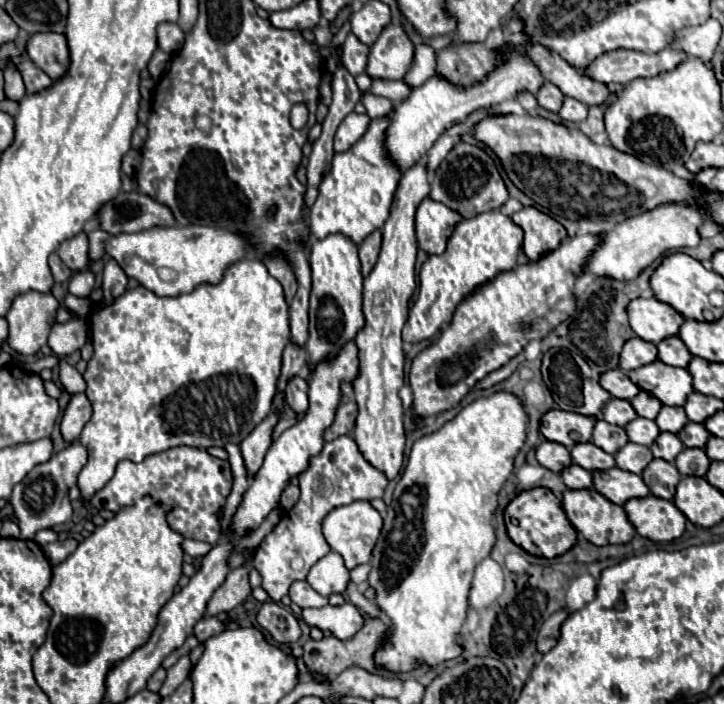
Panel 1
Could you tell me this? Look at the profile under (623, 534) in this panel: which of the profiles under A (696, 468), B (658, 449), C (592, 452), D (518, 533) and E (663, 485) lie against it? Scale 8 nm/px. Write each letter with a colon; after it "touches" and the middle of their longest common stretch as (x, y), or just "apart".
A: apart
B: apart
C: apart
D: touches (567, 517)
E: apart

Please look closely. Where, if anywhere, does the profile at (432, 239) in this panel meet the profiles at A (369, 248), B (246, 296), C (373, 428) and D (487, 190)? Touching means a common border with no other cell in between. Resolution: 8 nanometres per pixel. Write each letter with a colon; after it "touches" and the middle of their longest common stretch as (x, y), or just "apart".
A: apart
B: apart
C: touches (414, 221)
D: touches (445, 206)

